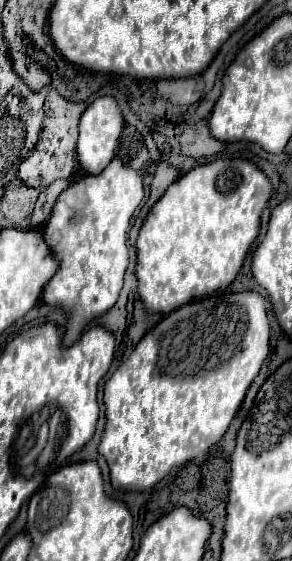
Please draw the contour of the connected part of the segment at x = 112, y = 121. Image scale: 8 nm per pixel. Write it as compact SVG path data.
M113 96L97 98L83 112L81 122L79 122L79 140L77 140L77 158L79 158L79 164L83 170L87 170L89 174L99 174L109 166L109 162L115 156L117 140L123 132L123 126L125 126L123 114L121 114L121 108Z

